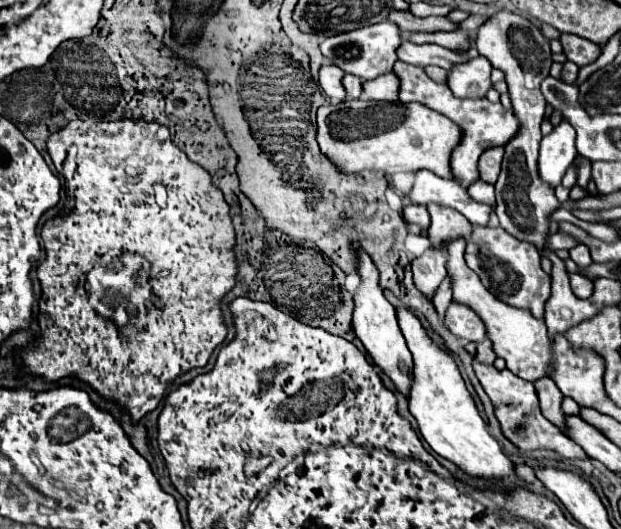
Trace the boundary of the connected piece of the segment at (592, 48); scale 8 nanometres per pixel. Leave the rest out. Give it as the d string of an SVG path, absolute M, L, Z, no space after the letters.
M563 34L561 44L563 44L563 52L565 52L567 60L575 62L577 66L587 66L587 64L595 62L603 52L601 44L589 42L589 40L585 40L581 36L573 36L573 34Z

